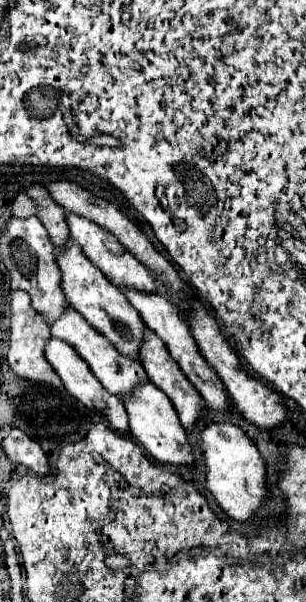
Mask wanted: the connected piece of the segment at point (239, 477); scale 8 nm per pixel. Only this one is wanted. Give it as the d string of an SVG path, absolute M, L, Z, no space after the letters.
M209 422L201 432L201 448L207 466L207 488L215 496L217 504L229 518L237 522L249 522L269 496L267 464L257 446L235 424Z

